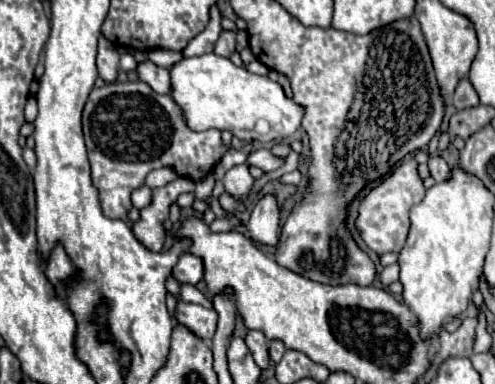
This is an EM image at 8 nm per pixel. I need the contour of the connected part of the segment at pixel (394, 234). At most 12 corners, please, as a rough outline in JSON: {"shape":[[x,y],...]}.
{"shape":[[414,156],[366,194],[356,220],[378,254],[400,252],[426,192]]}

